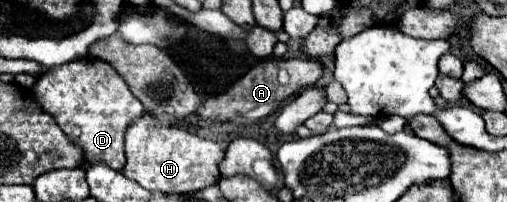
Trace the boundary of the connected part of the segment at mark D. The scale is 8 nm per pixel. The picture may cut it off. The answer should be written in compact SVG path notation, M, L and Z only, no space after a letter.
M84 56L82 60L48 68L38 78L32 92L44 108L44 112L52 114L52 118L72 140L72 144L82 148L84 164L94 166L102 162L114 170L124 168L126 128L146 110L142 102L128 90L124 78L116 74L116 70L110 64L92 56Z

